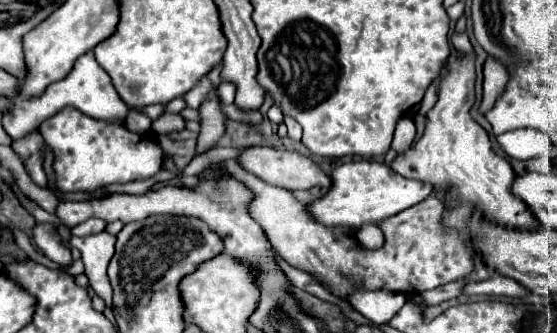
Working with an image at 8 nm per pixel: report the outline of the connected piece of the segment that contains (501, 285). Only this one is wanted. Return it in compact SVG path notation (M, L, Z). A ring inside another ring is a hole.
M495 275L493 279L481 283L469 283L465 287L465 295L503 295L503 297L525 297L529 291L521 287L517 281Z

